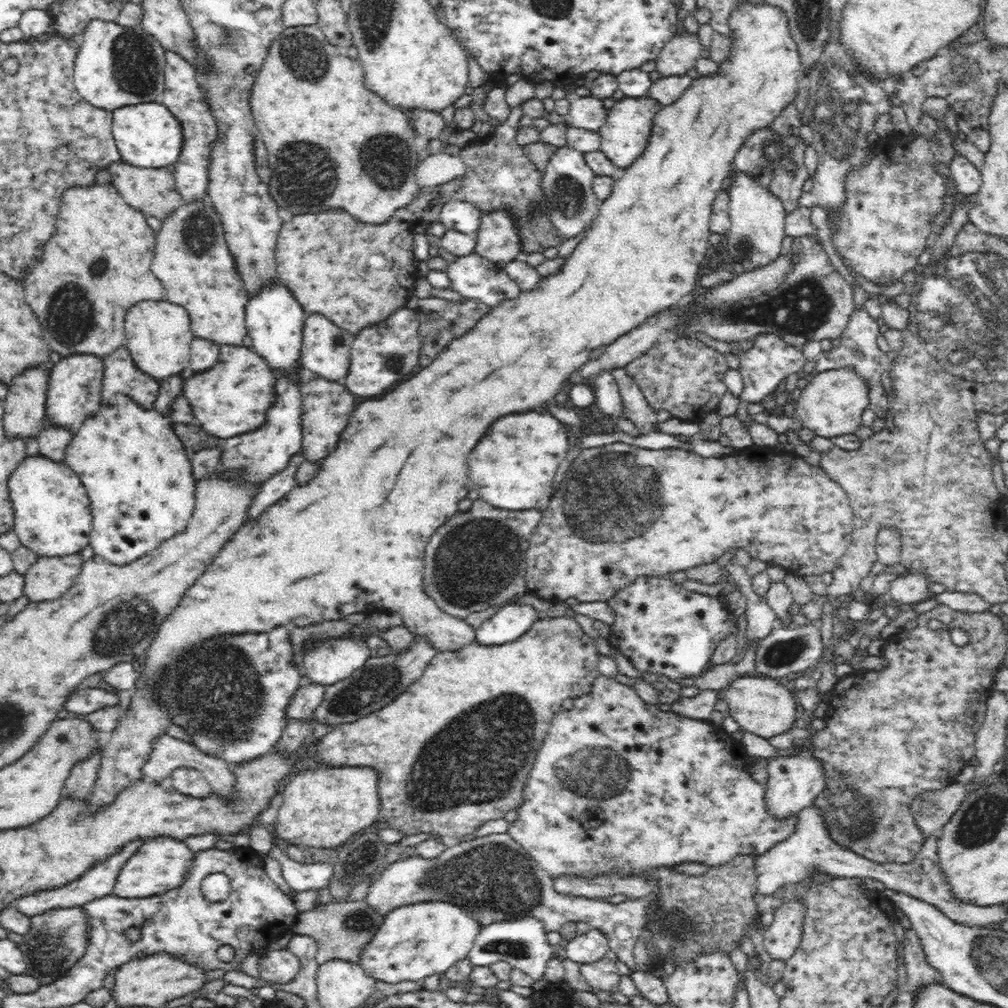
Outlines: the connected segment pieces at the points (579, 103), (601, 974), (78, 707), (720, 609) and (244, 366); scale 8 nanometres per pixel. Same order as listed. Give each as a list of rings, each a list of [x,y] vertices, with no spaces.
[[[572,96],[569,111],[565,116],[570,127],[597,131],[606,122],[608,109],[602,99],[595,96]]]
[[[607,957],[592,964],[581,964],[580,972],[592,988],[598,988],[602,993],[618,992],[621,974],[618,974],[615,962]]]
[[[79,687],[68,700],[64,709],[74,712],[76,715],[89,715],[94,710],[106,708],[106,706],[116,706],[119,704],[119,695],[112,694],[104,689]]]
[[[640,576],[607,600],[614,610],[612,644],[642,672],[668,676],[681,684],[691,683],[708,670],[713,650],[734,632],[734,622],[724,602],[708,594],[687,591],[667,576]]]
[[[223,345],[216,366],[185,380],[183,394],[192,407],[195,423],[221,439],[252,432],[264,424],[264,412],[272,404],[272,380],[276,373],[255,350],[243,345]]]

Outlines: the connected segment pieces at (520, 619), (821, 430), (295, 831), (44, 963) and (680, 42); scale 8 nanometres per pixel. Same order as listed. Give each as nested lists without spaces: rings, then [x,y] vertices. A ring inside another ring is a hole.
[[[507,602],[494,609],[490,617],[476,629],[476,641],[485,645],[512,642],[530,630],[539,619],[534,607],[518,602]]]
[[[838,368],[820,372],[801,390],[800,398],[792,405],[802,428],[814,432],[816,437],[833,440],[836,436],[852,434],[861,425],[861,414],[868,409],[868,385],[852,368]]]
[[[343,767],[339,770],[307,770],[295,776],[284,788],[284,800],[277,810],[278,822],[272,822],[274,834],[284,842],[308,848],[338,848],[359,834],[380,814],[377,772],[367,767]]]
[[[81,907],[60,908],[60,912],[48,911],[48,916],[32,916],[30,932],[22,935],[22,943],[18,944],[25,957],[27,973],[37,978],[42,985],[52,984],[58,980],[84,956],[85,932],[86,916]]]
[[[688,31],[676,34],[655,59],[655,70],[661,76],[680,76],[696,68],[696,60],[702,54],[699,35]]]

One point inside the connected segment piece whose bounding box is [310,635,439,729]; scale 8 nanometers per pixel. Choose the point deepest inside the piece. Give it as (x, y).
(380, 680)

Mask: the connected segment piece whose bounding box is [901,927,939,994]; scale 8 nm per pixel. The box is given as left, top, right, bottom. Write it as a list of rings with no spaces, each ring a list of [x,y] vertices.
[[[913,927],[906,929],[901,941],[903,942],[904,952],[903,962],[907,972],[905,989],[912,994],[918,986],[937,982],[939,978],[938,972],[928,964],[924,950],[920,948],[920,941],[916,930]]]

